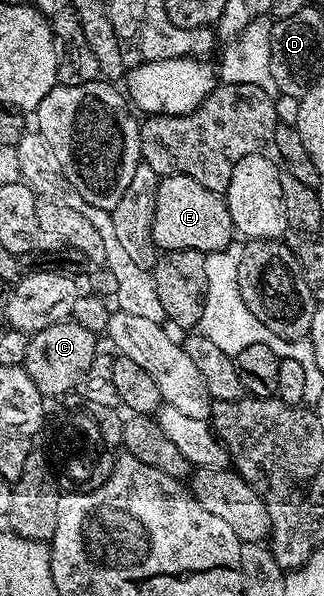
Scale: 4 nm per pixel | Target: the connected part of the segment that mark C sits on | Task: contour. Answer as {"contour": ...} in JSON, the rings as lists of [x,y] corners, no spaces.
{"contour":[[[73,321],[53,323],[44,329],[33,332],[26,343],[26,360],[24,366],[28,377],[36,381],[43,396],[66,395],[70,390],[81,384],[82,378],[88,373],[94,356],[99,354],[100,347],[95,332],[81,327]]]}

